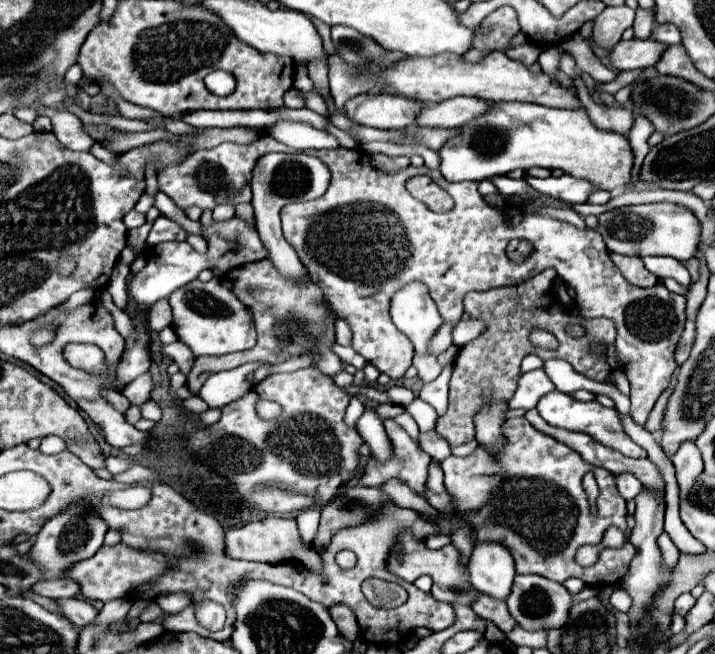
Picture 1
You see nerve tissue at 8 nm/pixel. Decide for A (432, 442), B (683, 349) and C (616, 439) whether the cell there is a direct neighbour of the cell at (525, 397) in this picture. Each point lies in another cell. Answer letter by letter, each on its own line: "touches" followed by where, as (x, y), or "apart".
A: apart
B: apart
C: touches (543, 395)

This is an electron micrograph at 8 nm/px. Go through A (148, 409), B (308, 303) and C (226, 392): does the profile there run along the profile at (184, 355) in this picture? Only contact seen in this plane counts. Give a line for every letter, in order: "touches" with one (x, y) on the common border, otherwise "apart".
A: apart
B: touches (191, 368)
C: apart

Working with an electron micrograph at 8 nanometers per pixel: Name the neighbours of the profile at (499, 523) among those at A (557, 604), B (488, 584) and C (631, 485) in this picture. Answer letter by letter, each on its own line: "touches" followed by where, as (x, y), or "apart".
A: touches (540, 576)
B: touches (505, 547)
C: touches (616, 488)

